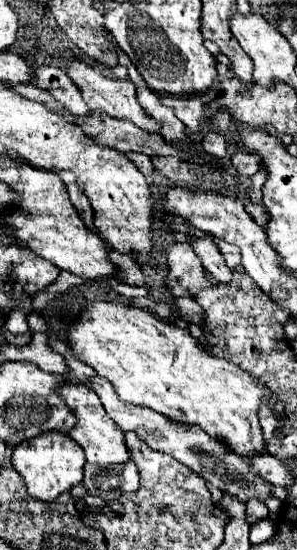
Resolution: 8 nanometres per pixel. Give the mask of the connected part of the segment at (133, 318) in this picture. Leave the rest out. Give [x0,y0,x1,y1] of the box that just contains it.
[50,301,272,455]

